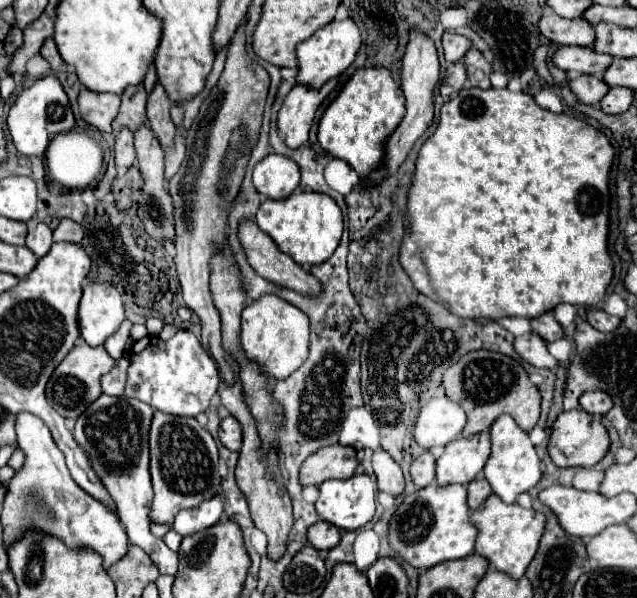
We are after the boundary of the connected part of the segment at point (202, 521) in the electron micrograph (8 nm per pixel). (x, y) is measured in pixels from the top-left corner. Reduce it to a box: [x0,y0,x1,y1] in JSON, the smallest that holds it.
[173,496,223,536]

